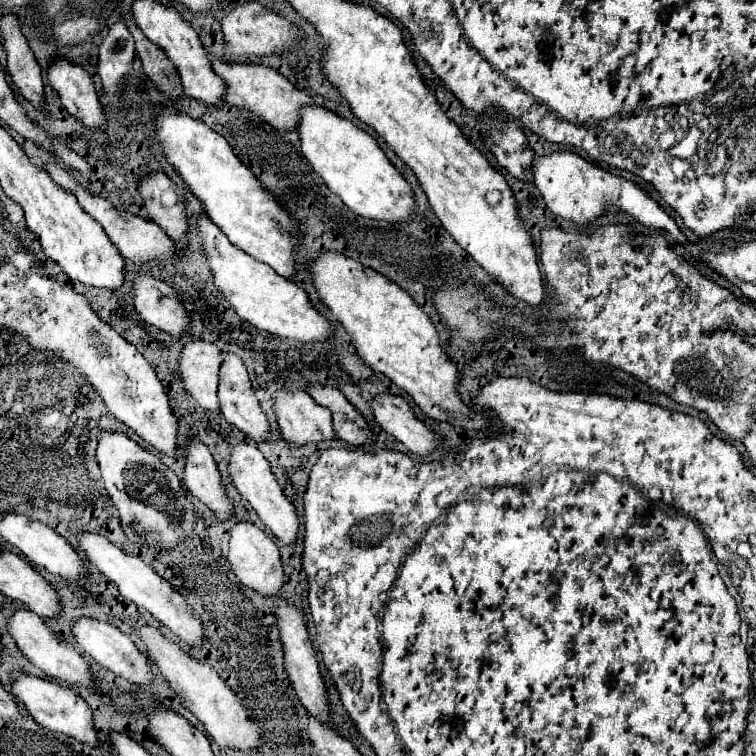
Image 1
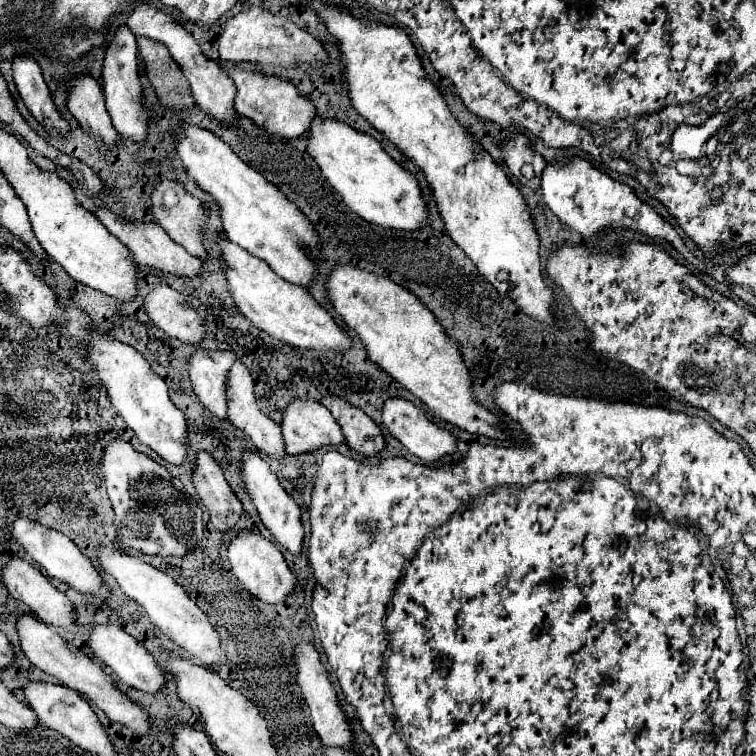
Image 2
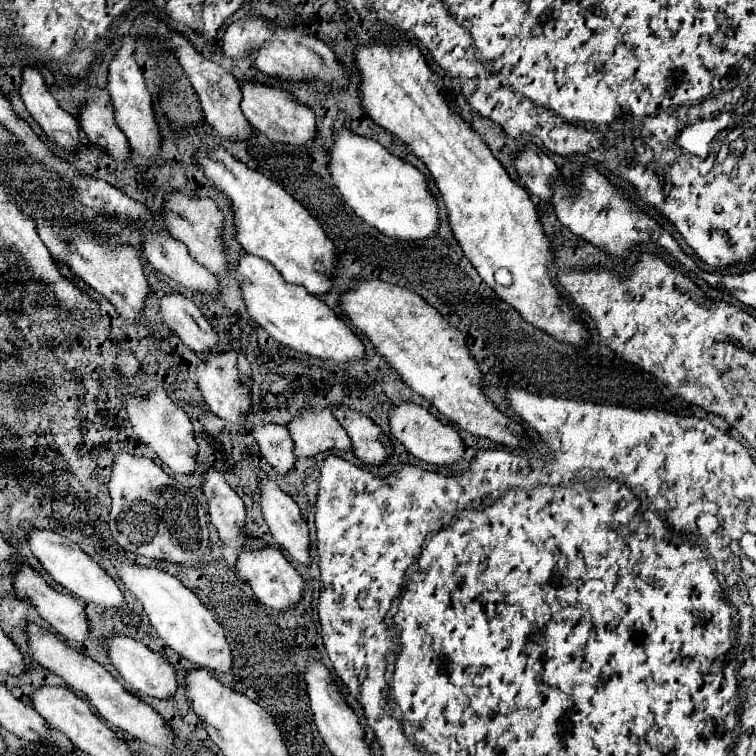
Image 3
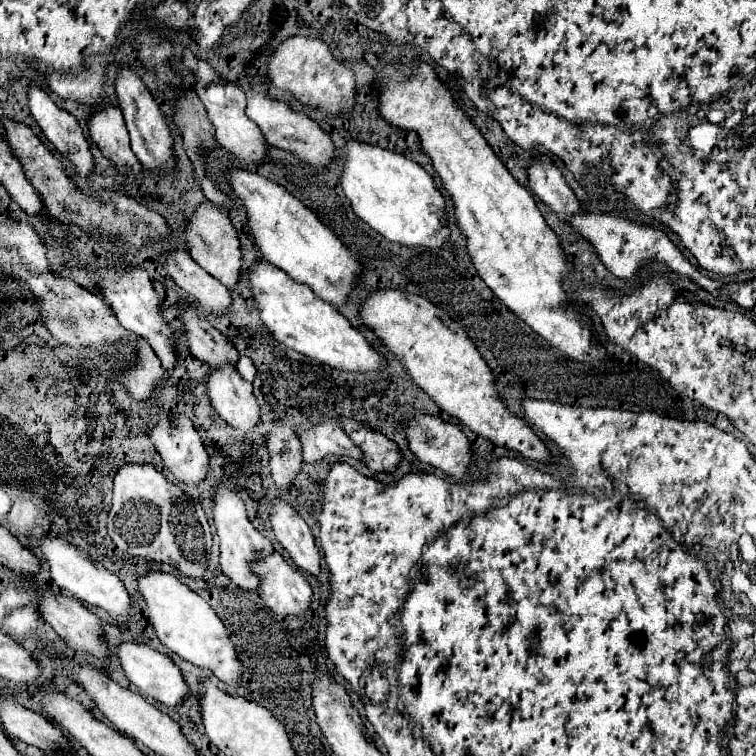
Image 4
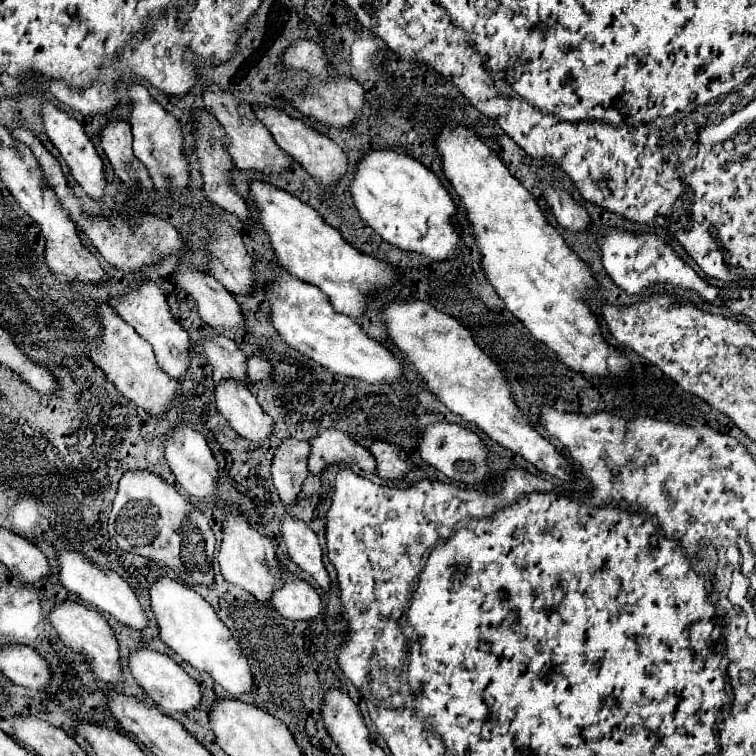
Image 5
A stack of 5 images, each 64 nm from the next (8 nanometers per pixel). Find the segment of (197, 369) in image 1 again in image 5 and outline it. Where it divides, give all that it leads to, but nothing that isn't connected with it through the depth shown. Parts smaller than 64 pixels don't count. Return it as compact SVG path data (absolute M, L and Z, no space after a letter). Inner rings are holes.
M228 380L216 386L218 412L246 440L264 444L274 430L274 420L260 408L246 384Z

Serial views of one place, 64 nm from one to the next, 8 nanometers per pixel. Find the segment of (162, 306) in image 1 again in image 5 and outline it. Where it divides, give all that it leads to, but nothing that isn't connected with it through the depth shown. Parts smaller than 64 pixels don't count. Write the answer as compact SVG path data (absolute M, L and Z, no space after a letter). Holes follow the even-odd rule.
M226 336L206 338L198 348L208 364L214 368L214 382L222 380L242 380L242 384L252 384L246 376L246 354Z

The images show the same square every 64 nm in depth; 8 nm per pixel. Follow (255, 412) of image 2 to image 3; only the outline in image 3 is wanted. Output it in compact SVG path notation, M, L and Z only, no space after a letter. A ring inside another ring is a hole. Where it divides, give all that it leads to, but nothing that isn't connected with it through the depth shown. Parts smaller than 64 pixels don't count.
M256 424L252 428L252 436L260 444L262 456L278 472L278 476L286 476L298 460L294 456L294 442L290 440L288 428L276 424Z

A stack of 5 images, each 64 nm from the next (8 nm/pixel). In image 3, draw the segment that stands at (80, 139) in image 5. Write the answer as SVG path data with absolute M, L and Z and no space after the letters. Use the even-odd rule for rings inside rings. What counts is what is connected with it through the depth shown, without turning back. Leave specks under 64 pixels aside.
M24 68L20 96L48 140L66 152L76 152L80 148L80 128L76 118L58 106L36 68Z

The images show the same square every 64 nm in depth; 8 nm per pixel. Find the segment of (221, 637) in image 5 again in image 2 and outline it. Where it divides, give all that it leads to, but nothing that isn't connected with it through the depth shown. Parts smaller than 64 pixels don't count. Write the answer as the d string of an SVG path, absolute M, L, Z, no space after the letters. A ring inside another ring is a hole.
M104 546L98 548L98 558L100 558L102 568L116 578L116 582L120 584L124 594L128 598L136 600L144 608L150 622L162 634L166 634L176 646L180 646L182 650L192 654L196 664L206 666L210 670L216 670L216 666L220 666L224 662L224 652L220 648L218 630L214 630L208 616L196 606L196 602L186 594L186 590L180 584L176 584L168 574L142 562L140 558L120 554L120 552L114 552L114 550L104 548Z

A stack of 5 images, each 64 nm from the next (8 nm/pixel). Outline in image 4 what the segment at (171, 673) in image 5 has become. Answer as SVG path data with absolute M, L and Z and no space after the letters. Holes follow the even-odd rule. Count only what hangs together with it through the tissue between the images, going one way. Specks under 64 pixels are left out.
M124 642L120 644L118 648L118 658L122 662L122 668L128 676L128 680L138 686L138 690L144 694L144 696L150 696L154 698L156 702L160 702L162 706L180 706L188 696L190 696L190 688L186 684L186 680L182 678L182 672L180 668L170 660L170 656L162 654L162 652L156 652L152 650L150 646L146 644L132 644L132 642Z

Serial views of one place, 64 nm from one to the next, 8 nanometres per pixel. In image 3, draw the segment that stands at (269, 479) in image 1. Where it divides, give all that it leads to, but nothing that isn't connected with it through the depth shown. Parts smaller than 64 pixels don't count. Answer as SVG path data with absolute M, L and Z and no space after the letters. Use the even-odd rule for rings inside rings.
M260 476L262 514L274 540L302 566L310 566L310 534L296 502L274 480Z

